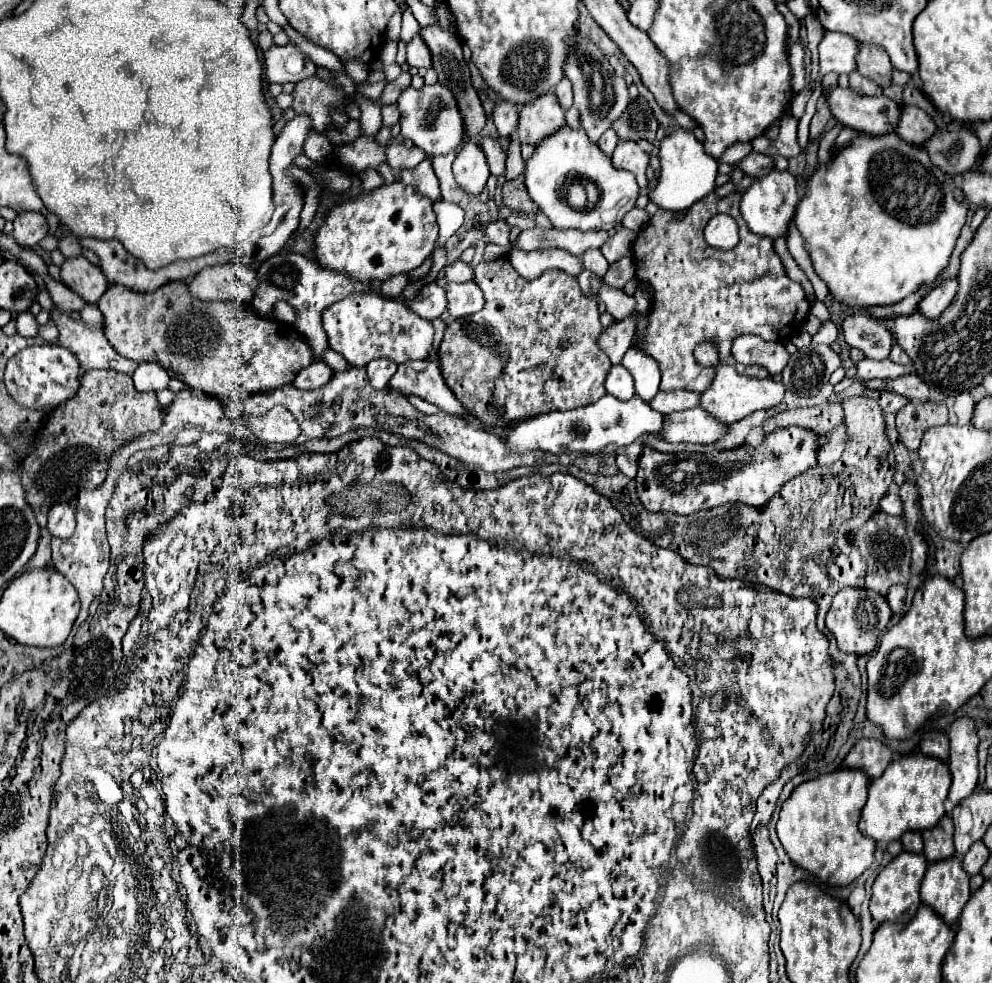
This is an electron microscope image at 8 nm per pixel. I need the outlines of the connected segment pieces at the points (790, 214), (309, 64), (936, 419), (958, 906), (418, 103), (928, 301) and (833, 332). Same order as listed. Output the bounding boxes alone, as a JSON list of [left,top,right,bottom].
[[740,170,802,238],[264,42,318,84],[896,402,948,452],[922,856,970,926],[396,84,464,158],[918,280,958,320],[812,322,838,344]]

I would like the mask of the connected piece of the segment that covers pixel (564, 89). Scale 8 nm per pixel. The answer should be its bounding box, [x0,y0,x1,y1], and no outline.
[554,78,572,110]

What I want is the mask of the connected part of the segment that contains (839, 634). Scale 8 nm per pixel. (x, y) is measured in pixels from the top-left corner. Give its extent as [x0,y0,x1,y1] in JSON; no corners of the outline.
[826,586,892,654]

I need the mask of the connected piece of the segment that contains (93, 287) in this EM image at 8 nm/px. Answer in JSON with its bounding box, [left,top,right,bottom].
[60,256,106,304]

